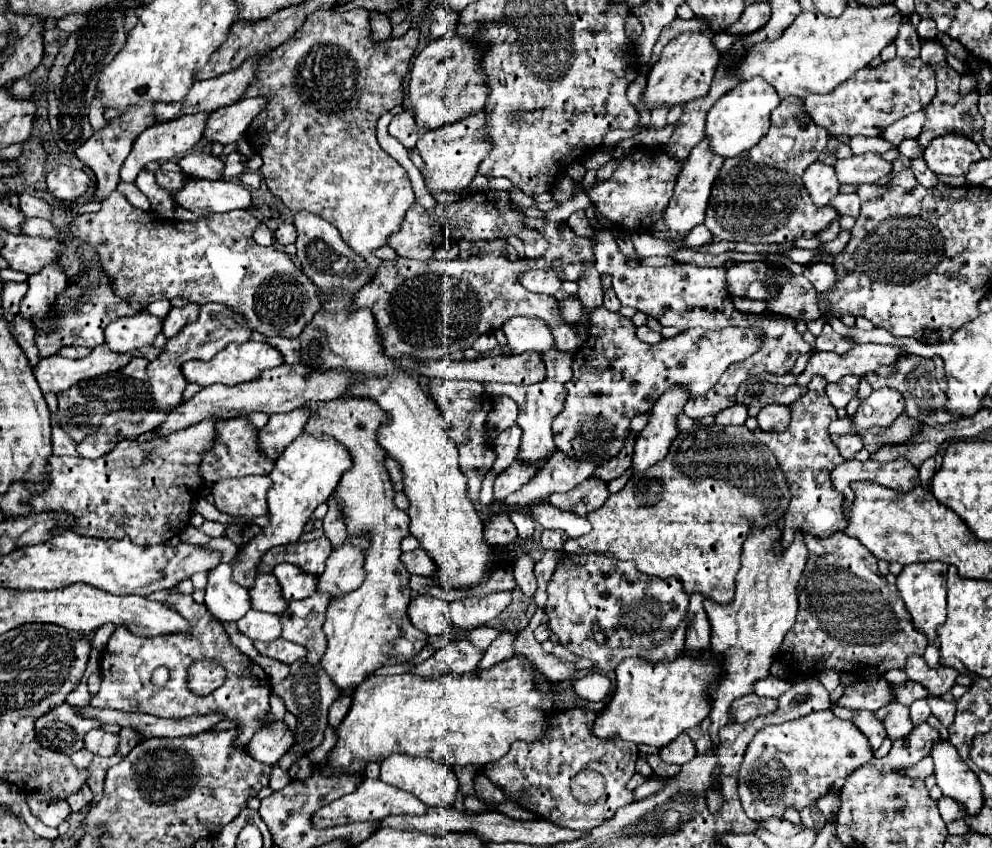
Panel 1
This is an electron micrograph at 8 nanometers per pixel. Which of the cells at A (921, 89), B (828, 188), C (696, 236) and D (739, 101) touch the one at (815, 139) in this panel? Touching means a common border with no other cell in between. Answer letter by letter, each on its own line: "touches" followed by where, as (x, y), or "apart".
A: touches (816, 123)
B: touches (806, 187)
C: touches (710, 231)
D: touches (753, 146)

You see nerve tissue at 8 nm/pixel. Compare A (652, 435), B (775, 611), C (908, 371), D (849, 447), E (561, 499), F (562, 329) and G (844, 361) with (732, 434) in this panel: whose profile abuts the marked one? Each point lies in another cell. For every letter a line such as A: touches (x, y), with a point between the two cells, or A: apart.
A: touches (666, 453)
B: touches (739, 563)
C: apart
D: apart
E: touches (598, 508)
F: apart
G: apart

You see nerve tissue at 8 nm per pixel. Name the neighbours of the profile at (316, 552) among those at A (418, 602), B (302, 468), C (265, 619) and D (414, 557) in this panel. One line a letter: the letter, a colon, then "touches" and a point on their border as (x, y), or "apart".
A: apart
B: touches (271, 548)
C: apart
D: apart

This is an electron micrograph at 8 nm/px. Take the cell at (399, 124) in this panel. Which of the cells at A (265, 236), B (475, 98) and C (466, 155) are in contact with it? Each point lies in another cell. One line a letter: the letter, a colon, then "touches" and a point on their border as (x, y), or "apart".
A: apart
B: touches (415, 122)
C: touches (419, 138)

